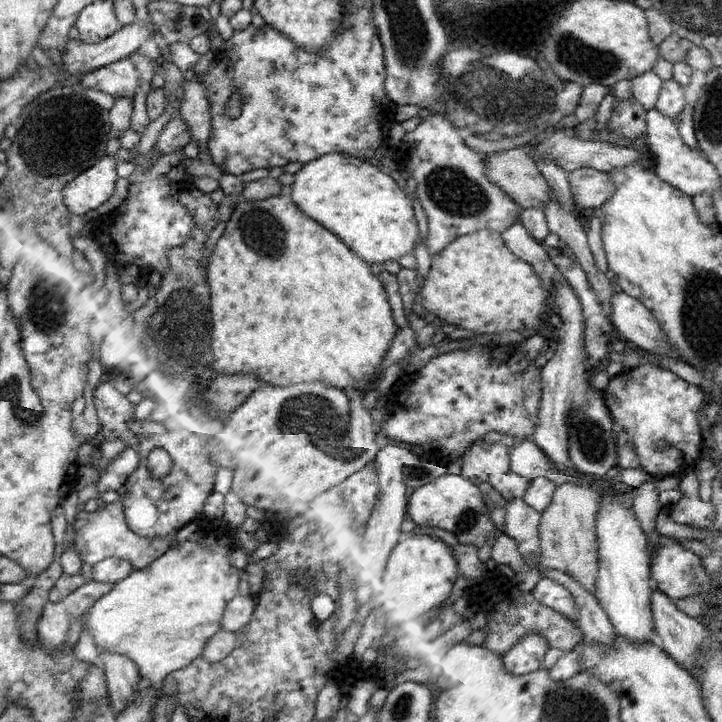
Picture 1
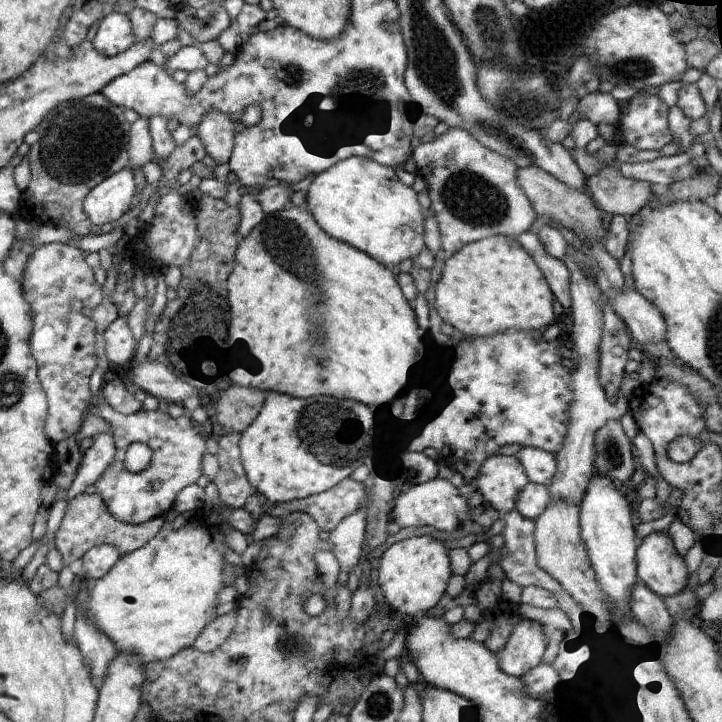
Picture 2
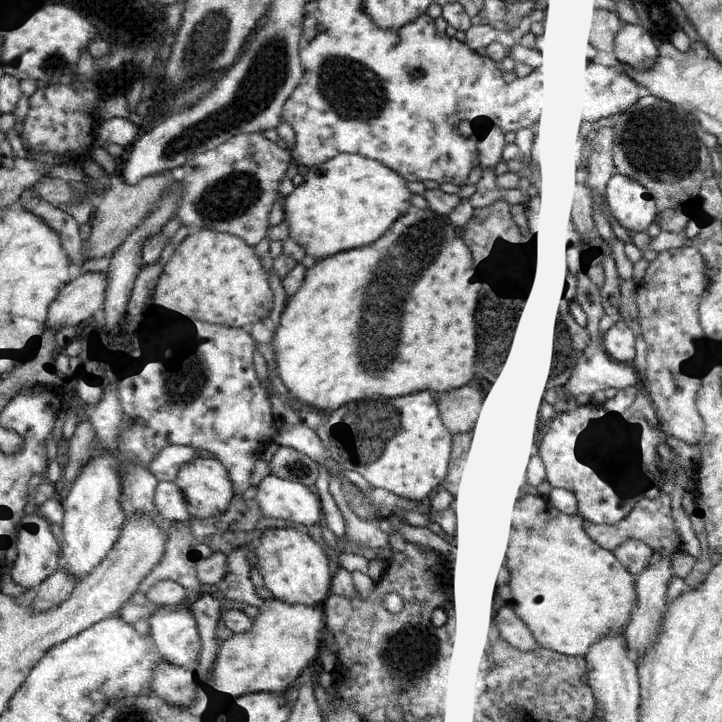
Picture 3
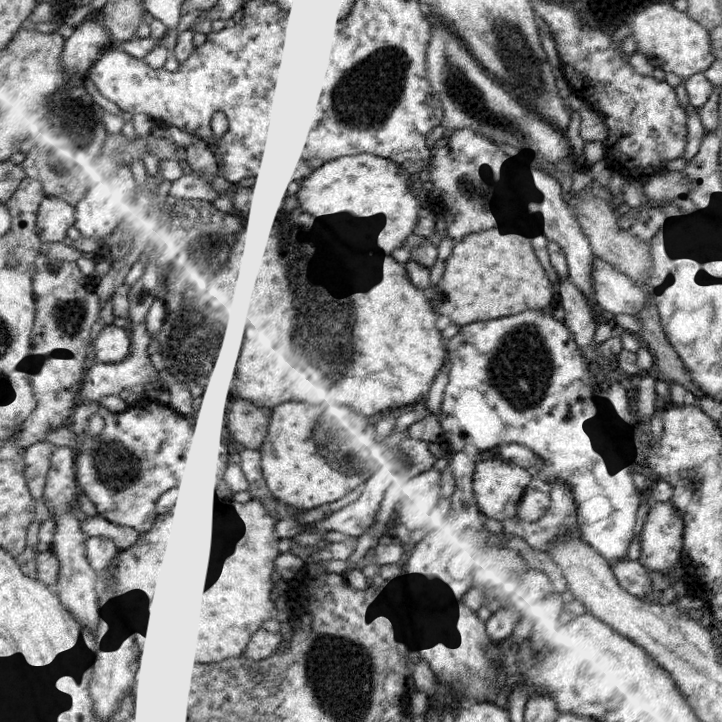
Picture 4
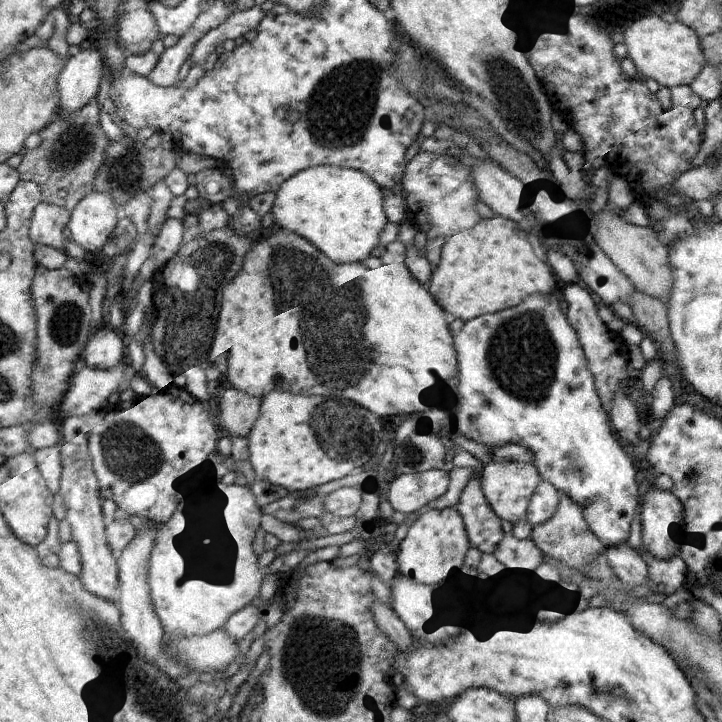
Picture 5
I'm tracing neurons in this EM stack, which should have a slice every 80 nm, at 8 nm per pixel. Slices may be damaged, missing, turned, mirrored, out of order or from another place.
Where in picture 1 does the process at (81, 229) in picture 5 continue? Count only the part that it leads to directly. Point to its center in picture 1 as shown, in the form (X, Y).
(95, 186)

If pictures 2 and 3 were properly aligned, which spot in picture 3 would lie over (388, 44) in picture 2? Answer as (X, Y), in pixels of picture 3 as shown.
(321, 43)

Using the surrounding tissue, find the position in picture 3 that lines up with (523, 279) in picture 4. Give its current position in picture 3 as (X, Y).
(187, 280)

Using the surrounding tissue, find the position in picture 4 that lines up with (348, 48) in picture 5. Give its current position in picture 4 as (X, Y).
(372, 39)

